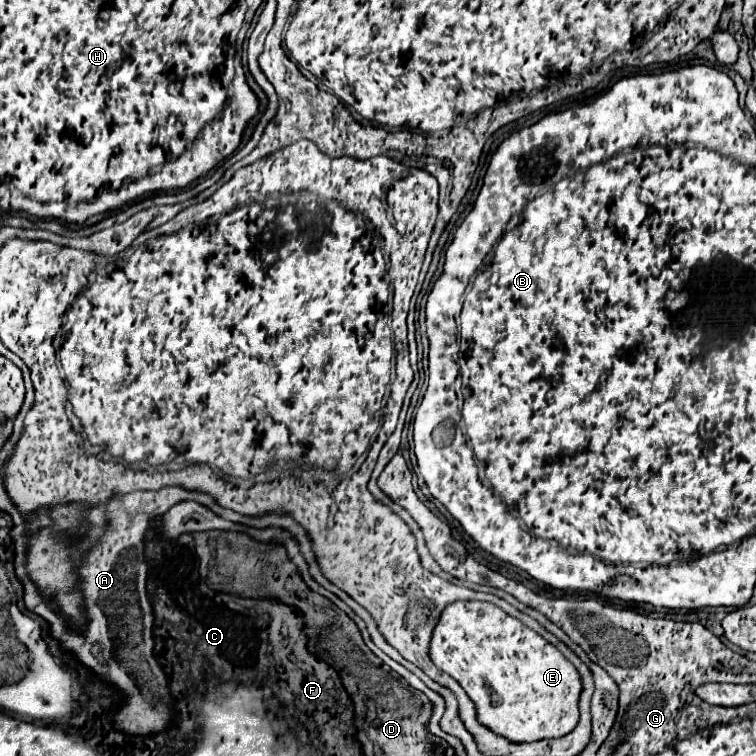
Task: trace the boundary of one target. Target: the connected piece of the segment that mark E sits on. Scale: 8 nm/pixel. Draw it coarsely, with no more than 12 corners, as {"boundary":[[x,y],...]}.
{"boundary":[[454,601],[428,655],[510,743],[578,725],[582,677],[492,603]]}

